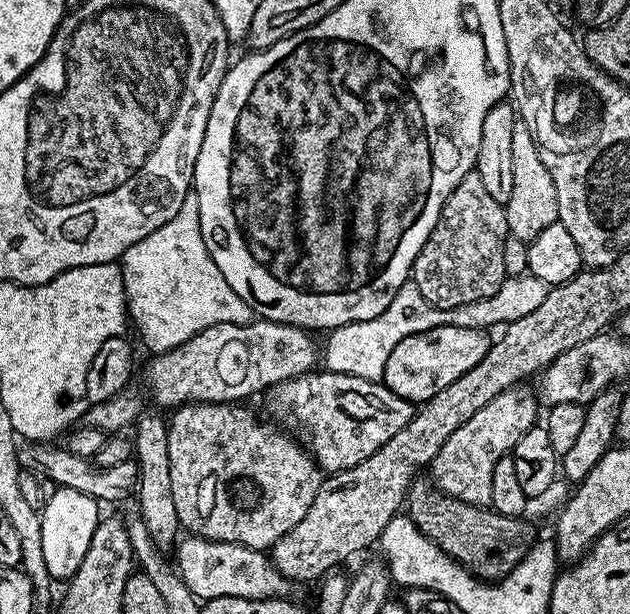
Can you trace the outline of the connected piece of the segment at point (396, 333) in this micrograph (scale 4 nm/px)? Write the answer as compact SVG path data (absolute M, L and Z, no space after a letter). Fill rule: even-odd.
M531 274L507 277L501 288L489 299L480 299L478 303L468 303L463 307L450 312L441 310L440 307L432 307L419 293L419 289L411 281L406 281L397 290L391 305L379 313L379 317L371 317L371 321L359 321L348 323L346 327L334 327L328 332L329 344L323 347L323 363L328 370L335 373L343 373L351 377L363 377L369 382L384 380L387 357L391 357L391 349L403 341L403 337L411 337L423 333L427 329L446 326L452 322L459 327L475 327L478 329L490 329L496 323L508 325L514 323L519 317L527 317L527 313L533 312L547 297L550 284L539 281L539 277Z

